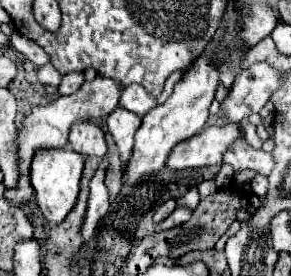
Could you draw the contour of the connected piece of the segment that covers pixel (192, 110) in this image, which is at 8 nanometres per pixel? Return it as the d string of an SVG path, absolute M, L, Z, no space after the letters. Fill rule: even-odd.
M205 51L195 61L195 65L183 75L183 79L175 85L173 95L163 105L155 105L155 109L151 109L143 117L143 123L135 135L135 147L133 147L131 159L125 163L125 169L123 169L123 179L121 179L123 185L135 185L141 177L161 171L167 163L169 153L173 151L177 143L203 131L209 117L209 105L215 99L217 83L219 83L217 61L211 57L209 51Z

